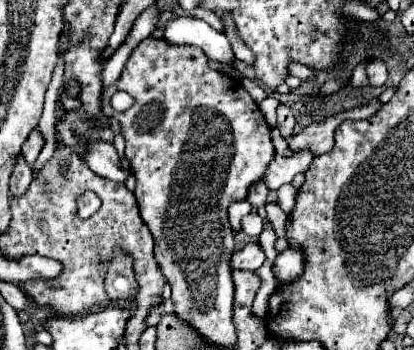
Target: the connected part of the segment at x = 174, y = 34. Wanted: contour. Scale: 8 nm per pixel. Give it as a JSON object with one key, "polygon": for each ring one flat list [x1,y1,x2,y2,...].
{"polygon":[[178,17,174,21,168,21,164,39,172,45,194,45,200,47,210,59,222,63,226,71,236,71,236,55,230,47,230,41,224,33,212,29,202,19,190,19,190,17]]}

